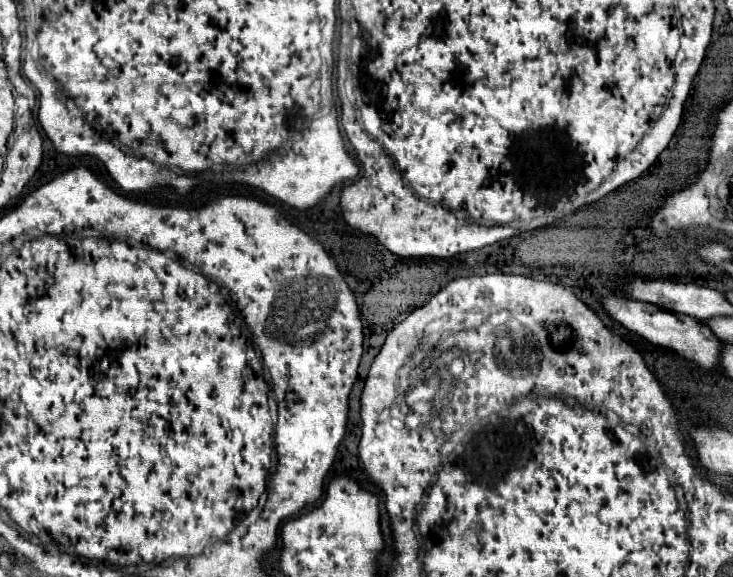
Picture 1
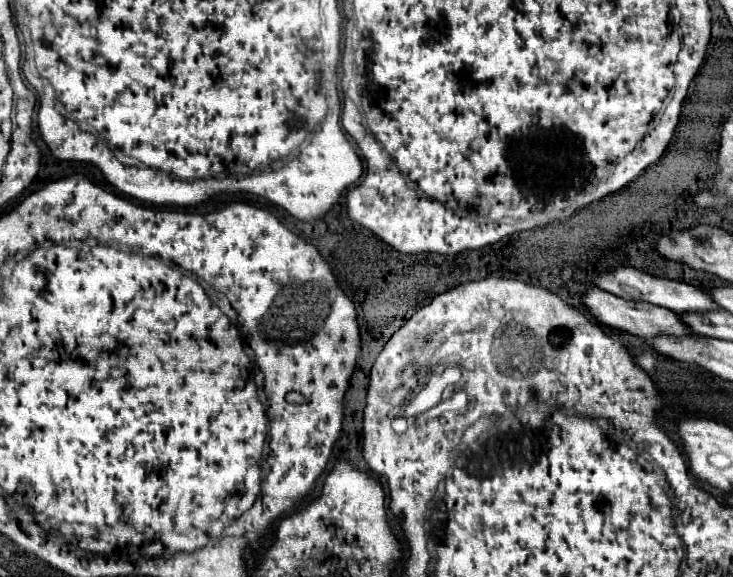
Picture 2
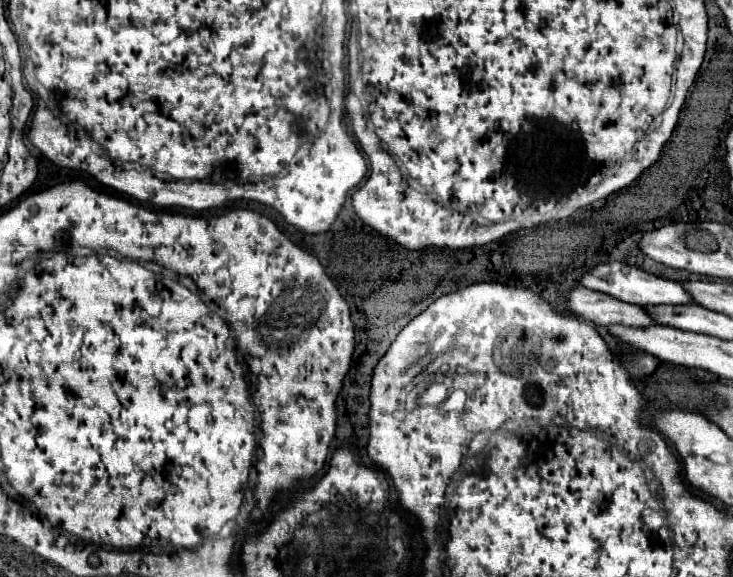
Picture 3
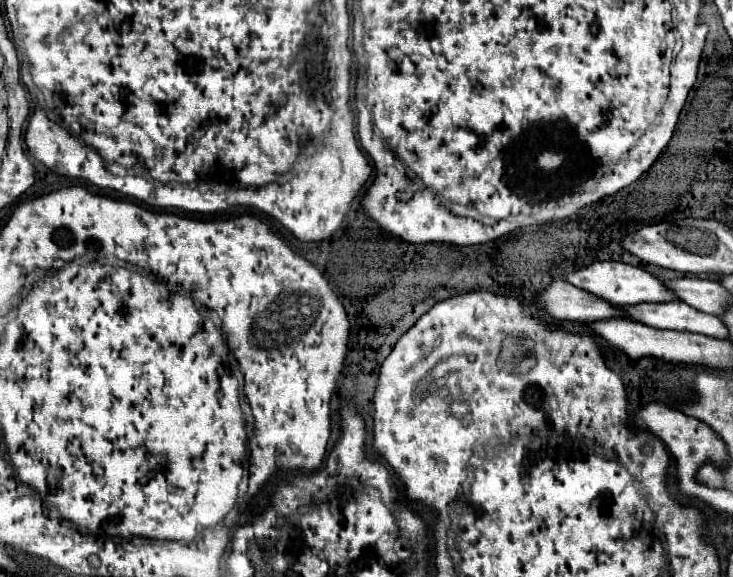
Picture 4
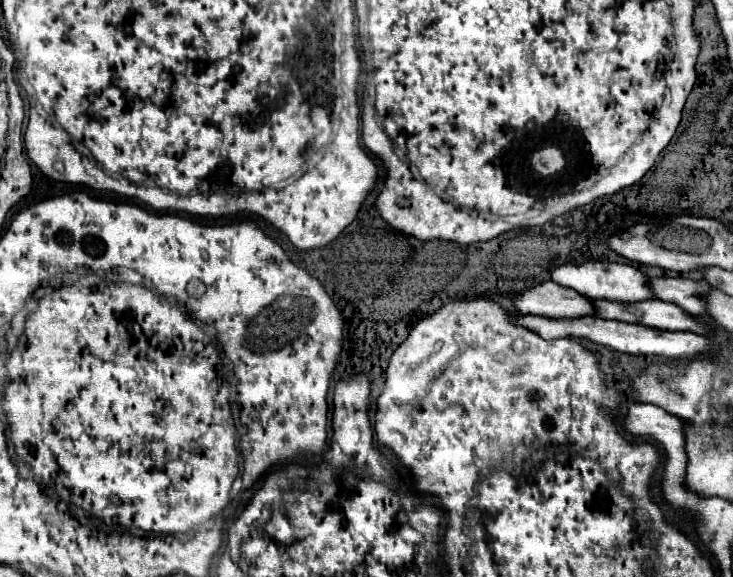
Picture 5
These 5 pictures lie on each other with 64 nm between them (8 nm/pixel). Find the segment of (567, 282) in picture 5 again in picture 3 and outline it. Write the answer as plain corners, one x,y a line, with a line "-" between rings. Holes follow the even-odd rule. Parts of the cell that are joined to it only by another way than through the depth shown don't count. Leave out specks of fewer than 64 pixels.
604,262
594,266
592,270
584,272
578,278
578,284
588,288
588,290
596,290
596,292
604,292
620,302
628,302
628,304
638,304
638,306
646,306
646,304
692,304
692,298
686,294
686,290
682,290
682,286
678,282
648,274
636,266
630,266
626,262

